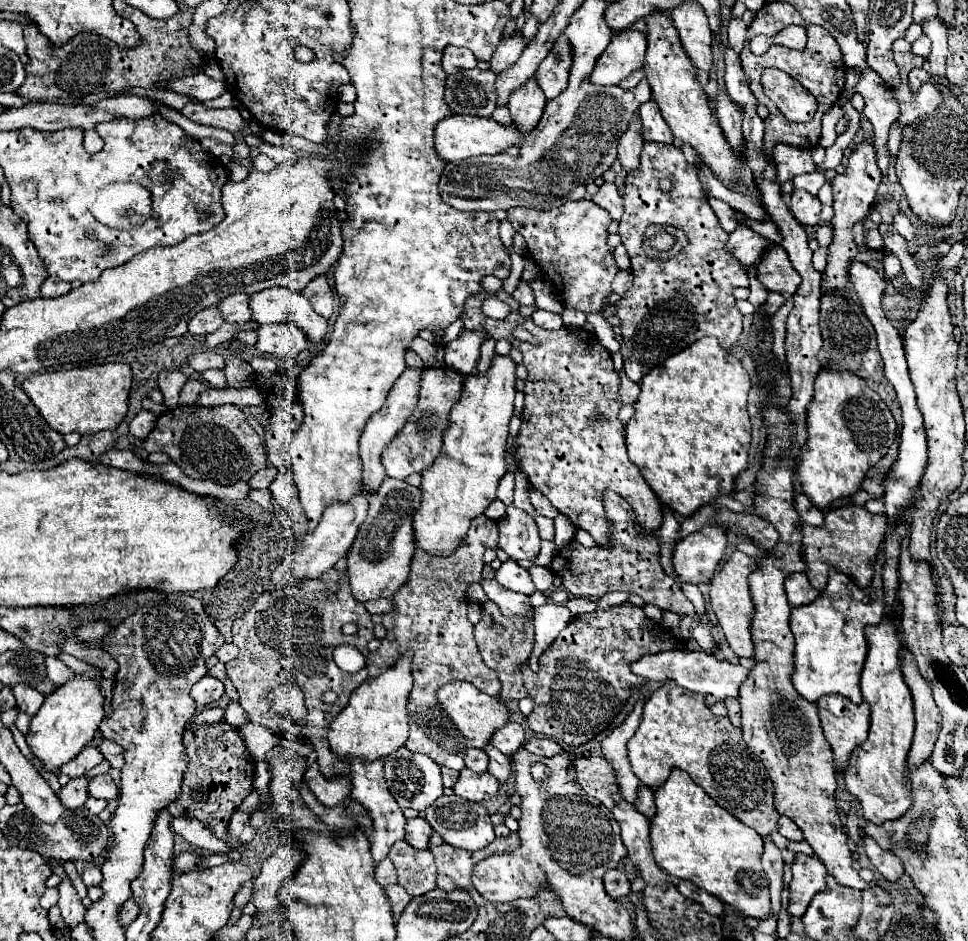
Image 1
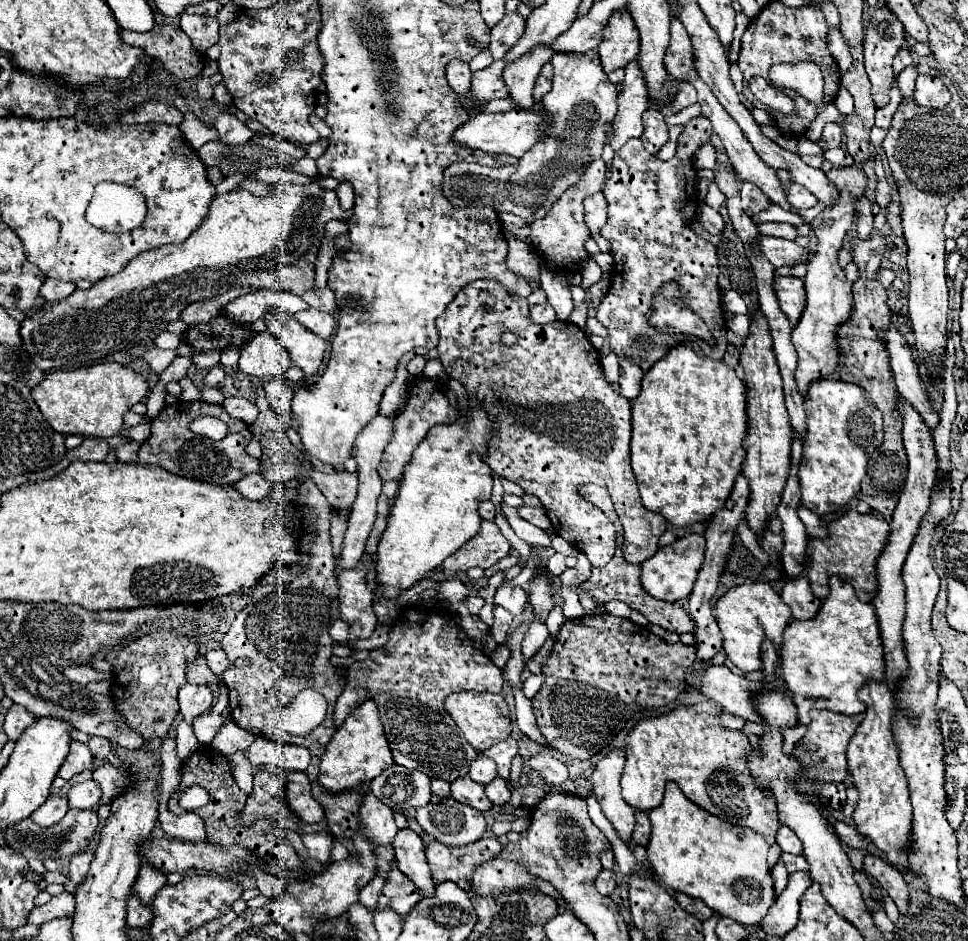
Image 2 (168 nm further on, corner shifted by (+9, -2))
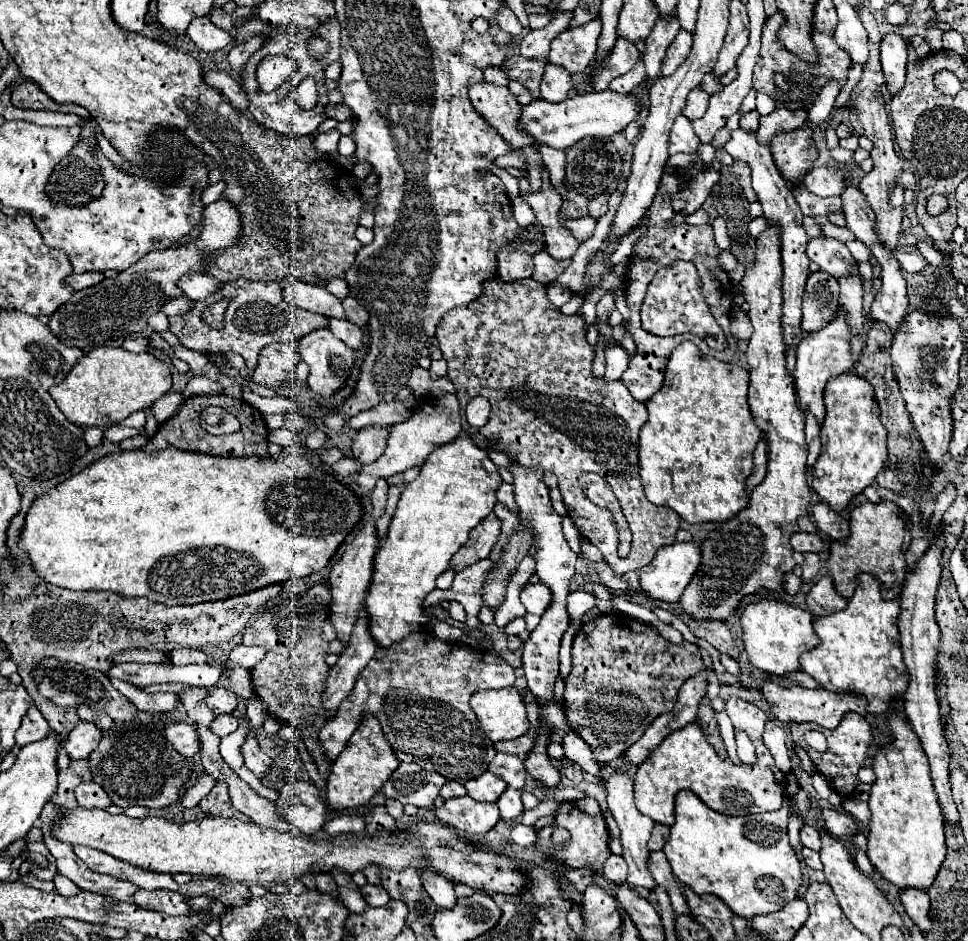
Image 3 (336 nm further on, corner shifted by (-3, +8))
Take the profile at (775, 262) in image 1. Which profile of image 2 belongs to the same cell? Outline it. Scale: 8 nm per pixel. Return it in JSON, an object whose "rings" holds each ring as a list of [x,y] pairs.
{"rings":[[[780,277],[774,279],[774,291],[780,301],[780,309],[784,309],[788,321],[796,325],[804,311],[804,281],[798,277]]]}

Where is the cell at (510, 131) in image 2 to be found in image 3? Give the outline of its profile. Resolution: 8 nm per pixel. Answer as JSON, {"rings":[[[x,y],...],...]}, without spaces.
{"rings":[[[606,89],[592,95],[574,93],[560,103],[536,99],[522,107],[518,127],[524,133],[532,135],[542,145],[554,149],[566,149],[584,137],[610,137],[622,131],[630,121],[634,121],[638,113],[640,113],[640,103],[634,99],[634,95],[620,95]]]}

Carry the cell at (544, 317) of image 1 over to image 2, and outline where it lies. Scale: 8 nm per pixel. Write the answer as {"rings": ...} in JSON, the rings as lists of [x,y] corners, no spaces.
{"rings":[[[548,303],[532,305],[532,307],[530,307],[530,317],[532,317],[532,321],[534,321],[534,323],[540,323],[540,325],[556,321],[556,313],[554,313],[552,305],[548,305]]]}

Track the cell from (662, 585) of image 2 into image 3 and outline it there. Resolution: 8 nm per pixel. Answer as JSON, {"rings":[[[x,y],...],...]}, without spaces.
{"rings":[[[688,541],[688,543],[672,543],[672,545],[664,545],[658,549],[656,557],[640,569],[640,587],[646,595],[666,601],[666,603],[674,603],[682,597],[684,589],[688,587],[688,583],[692,581],[692,577],[698,573],[700,563],[702,563],[702,555],[700,555],[700,543]]]}

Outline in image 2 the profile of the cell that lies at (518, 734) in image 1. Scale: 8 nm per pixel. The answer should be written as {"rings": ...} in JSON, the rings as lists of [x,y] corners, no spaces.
{"rings":[[[510,737],[510,739],[502,741],[502,743],[492,745],[492,747],[486,749],[482,755],[494,759],[496,765],[498,765],[498,775],[500,775],[500,777],[506,777],[506,781],[508,781],[508,779],[510,779],[510,761],[512,761],[512,757],[514,757],[516,753],[518,753],[518,745],[516,745],[516,741]]]}

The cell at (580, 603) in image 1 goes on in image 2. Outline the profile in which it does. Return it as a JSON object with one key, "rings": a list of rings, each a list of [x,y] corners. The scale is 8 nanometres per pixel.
{"rings":[[[556,605],[556,607],[550,611],[548,619],[546,619],[546,627],[548,627],[548,631],[550,631],[552,637],[556,637],[556,633],[560,631],[560,627],[562,627],[564,621],[566,621],[566,617],[562,615],[562,609]]]}

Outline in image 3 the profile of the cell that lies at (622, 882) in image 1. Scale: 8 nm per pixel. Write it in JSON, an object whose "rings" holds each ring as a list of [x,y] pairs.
{"rings":[[[610,855],[604,863],[604,875],[612,883],[618,883],[618,885],[626,883],[626,871],[628,871],[626,861],[620,855]]]}

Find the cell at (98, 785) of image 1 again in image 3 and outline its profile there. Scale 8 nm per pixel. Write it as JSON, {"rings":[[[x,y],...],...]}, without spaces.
{"rings":[[[94,781],[80,783],[76,787],[76,801],[84,809],[106,809],[112,803],[108,793]]]}

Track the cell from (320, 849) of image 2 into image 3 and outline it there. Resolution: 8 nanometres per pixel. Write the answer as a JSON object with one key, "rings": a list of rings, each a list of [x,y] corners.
{"rings":[[[340,815],[340,817],[332,817],[330,821],[326,821],[322,829],[332,837],[360,833],[360,831],[364,831],[364,819],[356,817],[356,815]]]}

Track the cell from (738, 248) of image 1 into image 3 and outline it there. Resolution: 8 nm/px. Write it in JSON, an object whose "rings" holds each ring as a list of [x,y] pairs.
{"rings":[[[824,235],[808,239],[806,255],[810,261],[818,263],[820,269],[824,269],[836,279],[842,275],[848,275],[850,269],[856,265],[856,259],[850,255],[844,243],[824,237]]]}

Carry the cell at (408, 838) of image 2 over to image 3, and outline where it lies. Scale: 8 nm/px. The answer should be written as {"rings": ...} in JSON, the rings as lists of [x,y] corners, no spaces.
{"rings":[[[424,867],[420,871],[422,877],[422,885],[426,889],[426,893],[432,897],[432,901],[438,907],[452,907],[456,903],[456,893],[452,887],[452,881],[448,881],[442,873],[434,871],[432,867]]]}

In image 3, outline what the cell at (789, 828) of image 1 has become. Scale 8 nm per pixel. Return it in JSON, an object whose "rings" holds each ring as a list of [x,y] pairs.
{"rings":[[[804,823],[802,829],[800,829],[800,843],[802,843],[804,847],[808,847],[808,849],[818,851],[818,849],[820,849],[820,835],[818,835],[818,831],[816,831],[812,825]]]}

